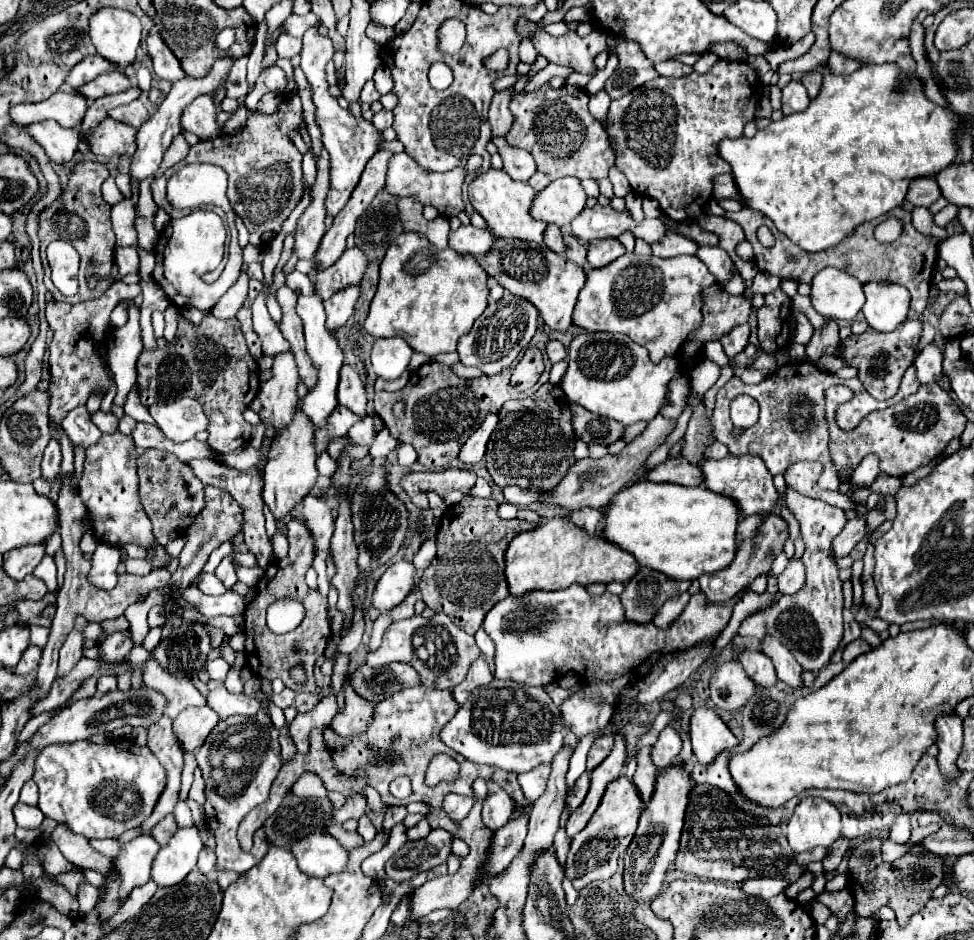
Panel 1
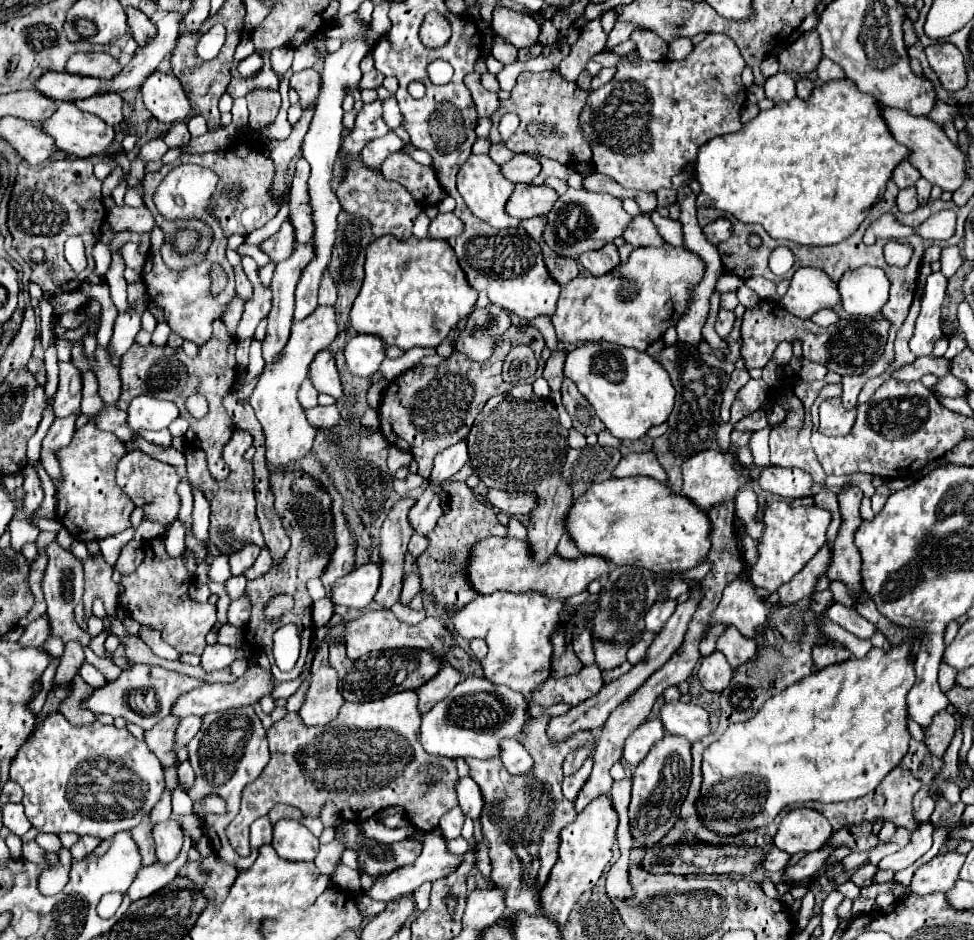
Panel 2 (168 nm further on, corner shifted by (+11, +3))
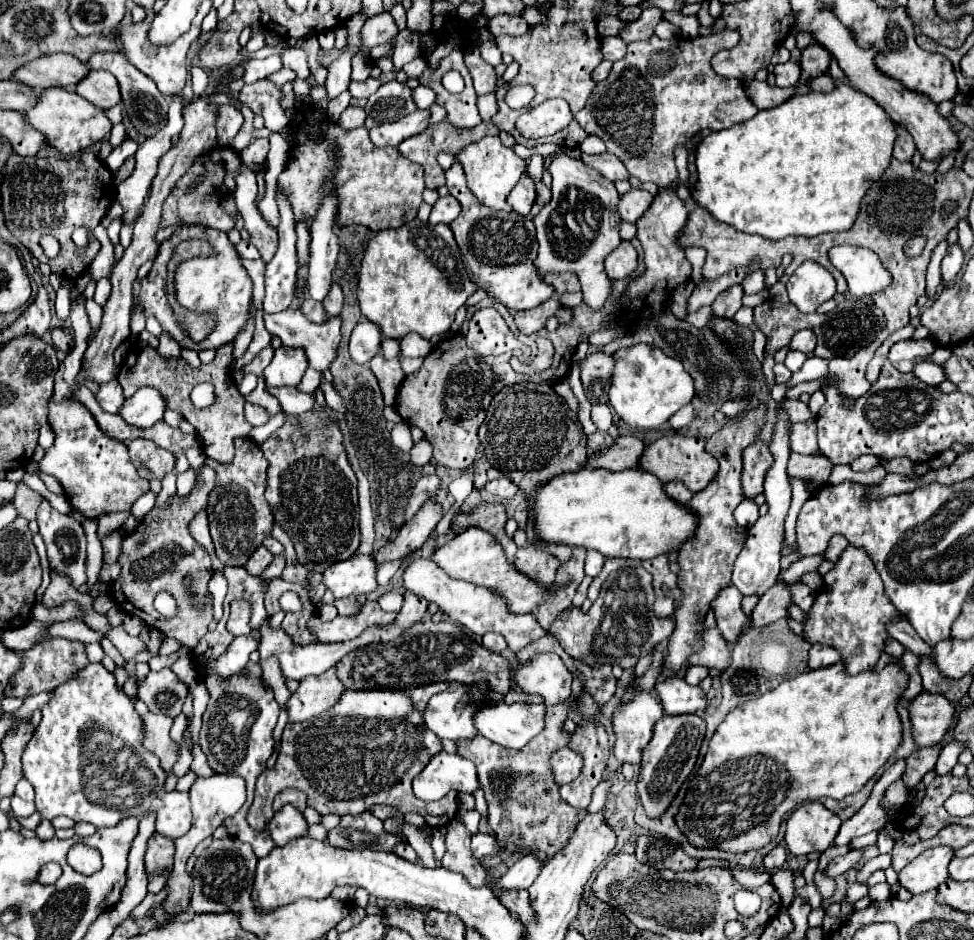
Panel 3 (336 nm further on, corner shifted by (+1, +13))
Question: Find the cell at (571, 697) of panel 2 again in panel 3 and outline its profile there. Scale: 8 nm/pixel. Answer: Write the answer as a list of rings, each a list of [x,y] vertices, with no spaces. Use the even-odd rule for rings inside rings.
[[[574,675],[570,699],[546,707],[544,731],[520,751],[498,747],[482,735],[474,737],[472,741],[458,741],[458,755],[476,763],[478,779],[488,803],[488,825],[492,827],[494,835],[506,843],[506,847],[502,847],[506,853],[538,853],[542,855],[542,863],[546,863],[556,851],[566,847],[576,825],[588,813],[586,809],[570,807],[564,799],[560,799],[560,785],[554,783],[554,771],[550,771],[550,755],[562,747],[568,747],[572,739],[572,733],[564,731],[564,721],[582,693],[584,685],[578,675]]]

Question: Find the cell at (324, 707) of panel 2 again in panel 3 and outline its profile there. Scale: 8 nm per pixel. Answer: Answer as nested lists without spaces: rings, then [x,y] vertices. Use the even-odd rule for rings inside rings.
[[[330,667],[322,675],[310,675],[300,681],[300,687],[286,703],[292,723],[302,723],[310,717],[324,713],[334,707],[344,691],[342,681],[338,679],[336,667]]]

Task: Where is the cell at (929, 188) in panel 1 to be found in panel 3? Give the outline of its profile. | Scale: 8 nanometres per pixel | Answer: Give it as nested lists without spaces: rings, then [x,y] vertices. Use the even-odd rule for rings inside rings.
[[[896,125],[896,127],[898,127],[898,141],[894,145],[894,157],[898,161],[910,161],[914,157],[914,153],[916,153],[914,139],[910,139],[910,135],[908,135],[908,131],[904,127],[900,127],[900,125]]]

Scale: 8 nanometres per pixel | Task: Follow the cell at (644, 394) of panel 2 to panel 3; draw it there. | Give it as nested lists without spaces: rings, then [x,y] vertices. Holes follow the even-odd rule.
[[[638,343],[636,347],[622,347],[614,353],[612,385],[610,385],[610,405],[618,417],[632,429],[658,429],[666,423],[678,409],[694,399],[694,381],[684,371],[678,359],[672,359],[648,343]]]

